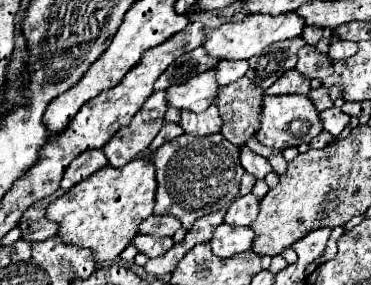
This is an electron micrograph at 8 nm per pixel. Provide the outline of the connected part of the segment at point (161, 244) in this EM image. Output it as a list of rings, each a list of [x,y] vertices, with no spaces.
[[[138,234],[132,244],[142,252],[146,254],[148,258],[156,258],[156,256],[162,256],[166,254],[172,246],[174,246],[174,240],[172,238],[150,238],[150,236],[142,236]]]

